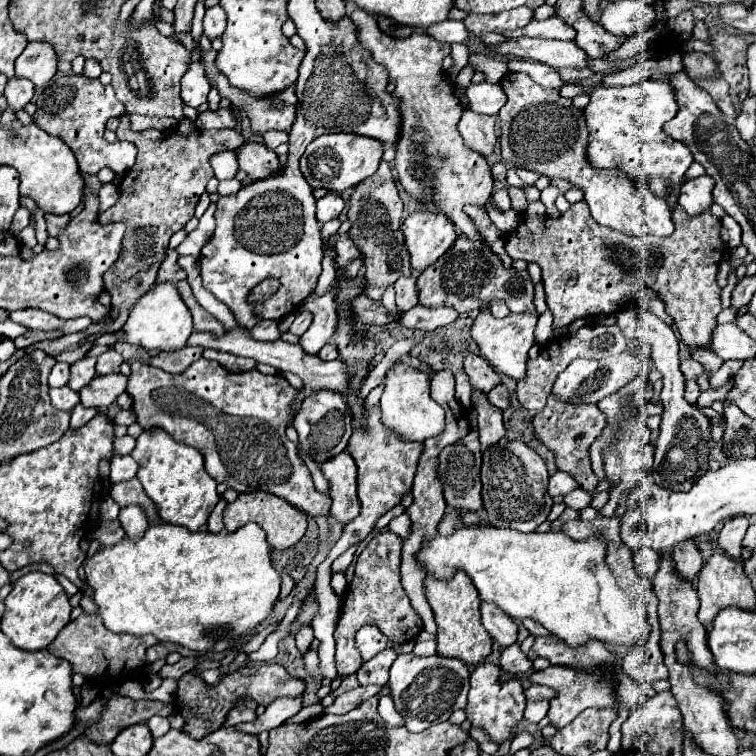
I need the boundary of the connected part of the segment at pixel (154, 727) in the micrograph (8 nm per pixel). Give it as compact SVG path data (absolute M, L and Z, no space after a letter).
M152 716L146 724L148 724L148 728L150 728L150 732L152 732L152 736L154 736L154 738L160 738L162 734L166 734L166 732L170 730L168 720L166 720L166 718L162 718L162 716Z

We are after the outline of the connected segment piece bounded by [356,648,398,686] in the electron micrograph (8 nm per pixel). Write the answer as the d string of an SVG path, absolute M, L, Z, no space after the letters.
M392 648L382 650L380 654L376 654L372 660L364 662L360 666L360 670L356 672L356 678L362 686L366 684L378 684L384 686L389 679L390 664L396 660L396 652Z

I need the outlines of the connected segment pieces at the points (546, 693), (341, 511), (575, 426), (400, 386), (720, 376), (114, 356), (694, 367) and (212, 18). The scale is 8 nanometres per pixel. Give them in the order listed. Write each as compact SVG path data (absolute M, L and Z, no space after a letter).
M532 684L530 688L526 688L526 698L531 700L548 700L556 696L556 691L548 686L538 686Z
M340 452L334 456L334 460L326 460L326 464L322 464L322 474L330 482L330 516L334 516L340 524L348 524L360 514L360 500L356 494L356 464L352 456L348 452Z
M550 394L548 396L548 404L542 412L538 412L532 420L534 426L534 434L536 438L554 452L556 456L556 466L558 470L566 470L570 472L580 486L586 492L594 492L598 486L598 478L590 468L590 460L588 460L588 446L592 444L592 440L600 434L600 430L606 424L606 416L598 410L596 404L572 404L572 402L564 402L558 396Z
M398 362L388 370L386 388L380 398L380 408L384 428L396 432L404 442L424 442L426 438L438 436L438 432L444 430L444 410L430 396L428 376L404 362Z
M726 360L710 378L710 386L712 388L718 388L718 386L724 386L732 376L734 372L742 366L742 360Z
M108 350L102 356L98 356L96 362L96 372L98 374L110 374L110 372L120 372L120 364L124 362L124 358L116 352L116 350Z
M688 358L688 360L684 360L684 362L680 364L680 370L682 370L684 378L686 378L686 380L690 380L690 378L700 376L700 374L702 374L702 370L704 370L704 366L702 366L700 362L696 362L696 360Z
M220 6L214 8L206 8L206 16L204 16L204 34L214 40L220 38L224 34L226 28L226 14Z

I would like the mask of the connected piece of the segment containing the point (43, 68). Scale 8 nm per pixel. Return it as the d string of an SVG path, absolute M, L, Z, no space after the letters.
M28 42L24 52L16 58L16 76L28 78L36 86L44 86L56 74L58 54L52 44Z

